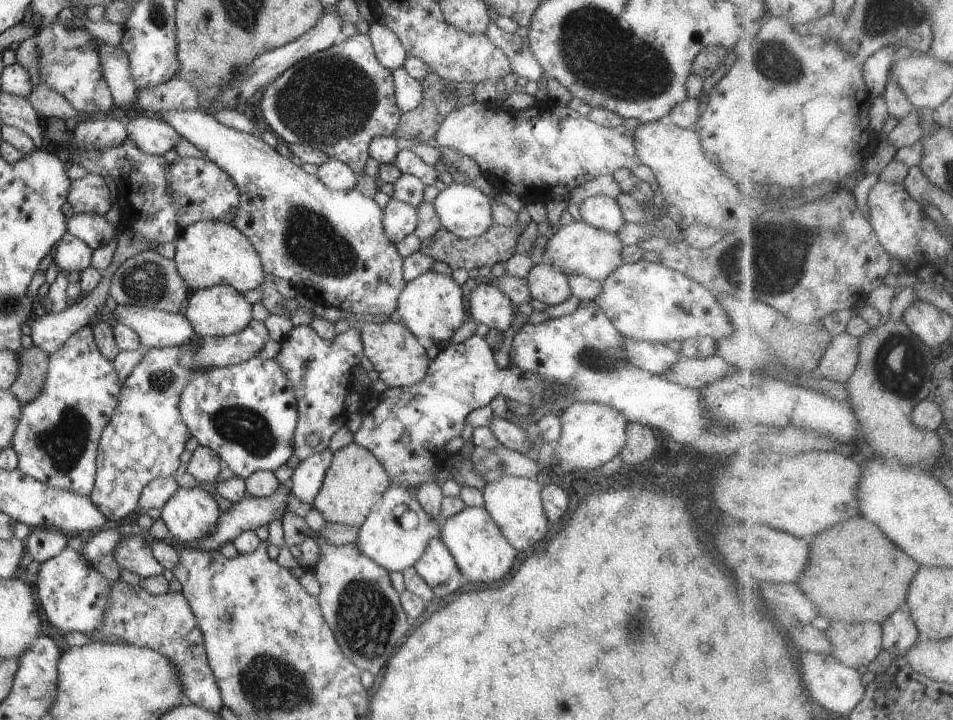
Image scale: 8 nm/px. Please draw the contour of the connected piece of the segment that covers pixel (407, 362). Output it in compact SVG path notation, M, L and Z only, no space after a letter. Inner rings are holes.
M349 320L350 327L359 331L363 345L364 357L372 363L374 370L380 374L380 380L390 388L405 388L420 383L427 374L430 360L416 336L413 336L404 324L394 322L366 322L366 320Z

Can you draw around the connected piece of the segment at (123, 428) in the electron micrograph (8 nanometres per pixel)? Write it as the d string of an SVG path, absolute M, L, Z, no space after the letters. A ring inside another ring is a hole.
M252 319L248 326L234 335L198 338L196 341L182 344L182 346L147 351L145 358L140 360L133 372L122 382L119 404L116 406L110 422L102 430L99 439L97 474L89 498L100 512L110 520L111 524L123 519L128 520L129 514L132 514L138 508L143 489L156 478L175 476L178 468L182 465L180 456L185 450L190 434L188 428L183 424L183 419L178 410L179 395L191 380L191 374L195 373L198 367L228 367L255 358L270 340L271 337L263 322Z

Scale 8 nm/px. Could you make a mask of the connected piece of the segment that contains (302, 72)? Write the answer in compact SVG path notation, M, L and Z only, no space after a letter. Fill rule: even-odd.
M356 33L340 39L324 52L314 53L288 70L262 90L260 112L264 125L289 145L308 145L324 152L329 159L342 161L358 174L364 174L369 156L369 144L377 136L392 137L398 128L402 111L395 99L395 82L391 70L384 68L375 55L372 41L365 34Z

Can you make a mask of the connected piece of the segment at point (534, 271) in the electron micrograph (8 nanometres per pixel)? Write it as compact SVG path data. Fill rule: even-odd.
M544 260L533 264L528 282L532 298L548 306L560 304L571 296L567 275Z

